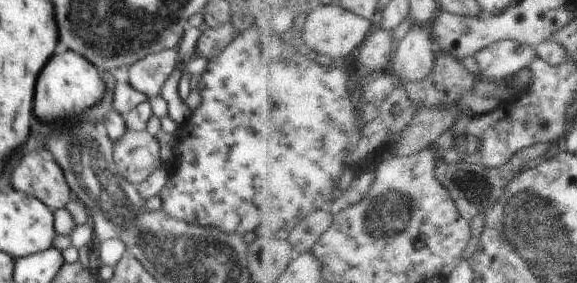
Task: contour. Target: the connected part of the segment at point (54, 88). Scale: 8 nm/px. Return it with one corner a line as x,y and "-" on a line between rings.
63,52
53,56
47,66
41,70
37,88
35,88
35,104
33,112
41,122
61,120
67,124
72,119
79,119
81,114
93,108
105,94
105,82
95,66
75,52

